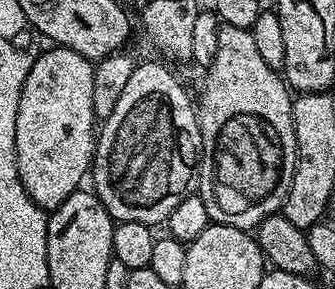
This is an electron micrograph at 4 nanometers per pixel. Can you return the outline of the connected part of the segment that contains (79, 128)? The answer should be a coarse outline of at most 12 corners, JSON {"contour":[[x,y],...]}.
{"contour":[[54,46],[16,114],[24,190],[44,210],[94,163],[95,65]]}

